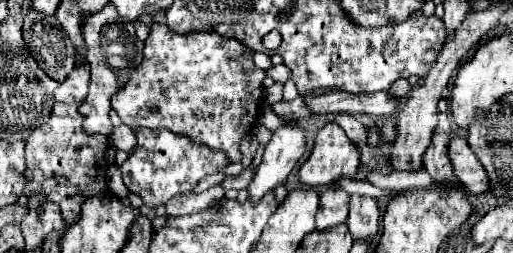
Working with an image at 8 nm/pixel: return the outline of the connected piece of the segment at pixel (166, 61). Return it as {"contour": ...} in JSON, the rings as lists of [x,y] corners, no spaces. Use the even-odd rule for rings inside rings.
{"contour":[[[153,23],[145,41],[143,63],[125,83],[125,89],[121,87],[113,95],[111,107],[131,129],[169,129],[171,133],[189,137],[211,147],[213,151],[223,151],[231,163],[239,163],[241,139],[249,135],[259,123],[265,77],[265,71],[257,69],[253,63],[253,51],[235,37],[223,37],[219,33],[179,35],[163,23]]]}

